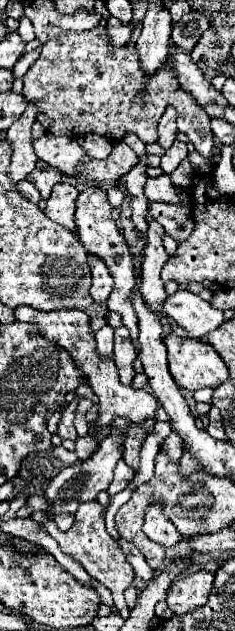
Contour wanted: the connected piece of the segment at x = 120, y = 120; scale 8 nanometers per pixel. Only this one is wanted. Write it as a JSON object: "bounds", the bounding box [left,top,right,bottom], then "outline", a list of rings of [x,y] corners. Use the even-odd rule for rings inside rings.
{"bounds":[22,25,214,163],"outline":[[[102,25],[82,33],[60,33],[50,39],[38,57],[38,61],[24,75],[22,95],[38,105],[38,121],[46,131],[54,135],[80,137],[84,133],[96,133],[110,141],[120,141],[126,131],[136,133],[144,143],[154,143],[158,133],[158,117],[166,107],[174,107],[178,113],[178,129],[190,139],[196,151],[210,163],[214,163],[214,139],[210,133],[210,117],[194,105],[194,99],[178,89],[178,81],[170,73],[170,65],[164,65],[162,73],[146,85],[146,97],[138,101],[138,89],[142,89],[142,71],[138,69],[136,49],[112,49]]]}

